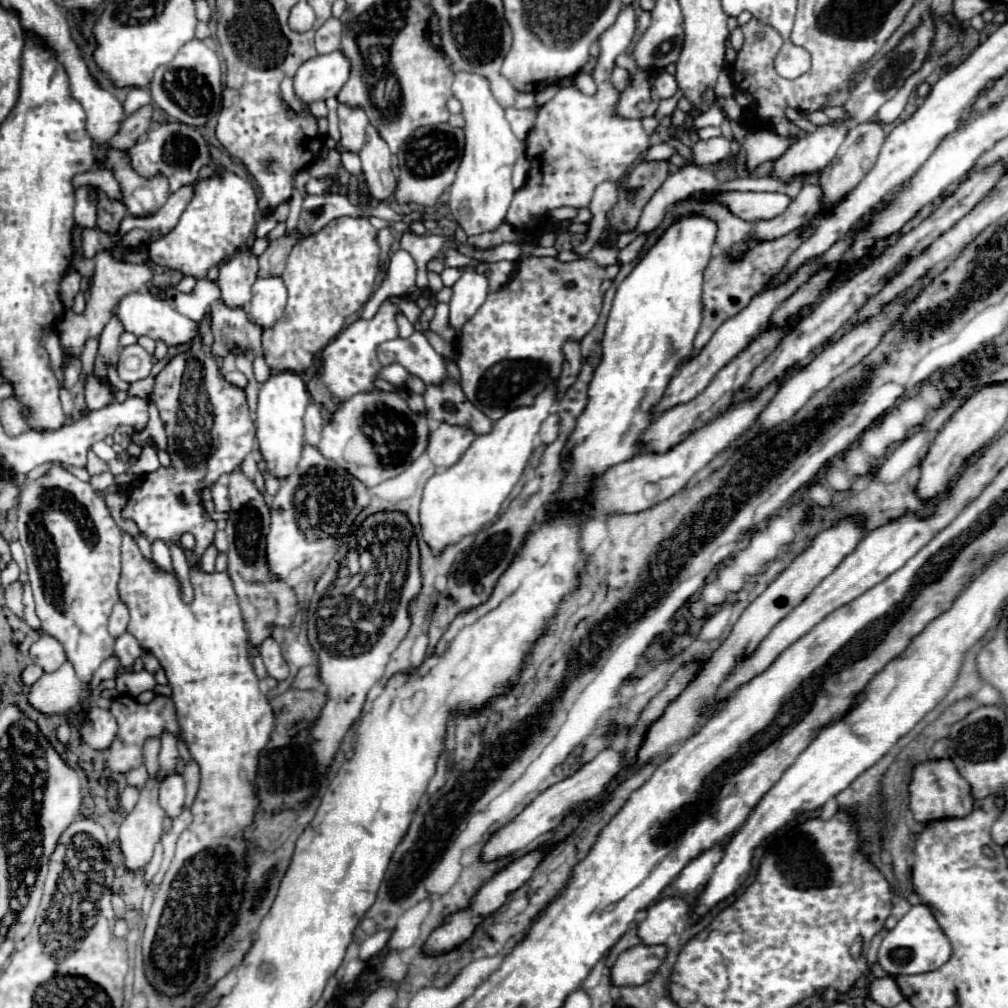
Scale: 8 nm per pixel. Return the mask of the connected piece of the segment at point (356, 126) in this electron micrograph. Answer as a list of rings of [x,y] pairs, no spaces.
[[[346,105],[338,107],[340,115],[340,141],[336,143],[336,149],[340,153],[358,153],[364,145],[366,135],[366,113],[362,109],[346,109]]]

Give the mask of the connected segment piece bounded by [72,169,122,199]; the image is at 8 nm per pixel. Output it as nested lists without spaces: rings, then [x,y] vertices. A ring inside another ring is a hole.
[[[92,169],[86,173],[78,173],[72,179],[74,187],[84,187],[84,185],[92,185],[92,187],[100,187],[106,191],[106,195],[110,199],[122,199],[122,193],[118,189],[118,183],[114,181],[114,175],[106,169]]]

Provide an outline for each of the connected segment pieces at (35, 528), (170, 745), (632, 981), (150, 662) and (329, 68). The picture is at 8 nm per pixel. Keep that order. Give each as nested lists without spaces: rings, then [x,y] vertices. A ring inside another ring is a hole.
[[[54,467],[42,479],[22,487],[18,503],[18,541],[28,559],[28,579],[42,631],[58,639],[76,677],[90,683],[100,663],[114,655],[108,617],[118,597],[122,531],[116,527],[104,499],[94,489]]]
[[[164,733],[160,741],[162,741],[162,749],[160,749],[158,761],[160,761],[160,773],[166,777],[166,775],[172,775],[172,771],[176,769],[178,749],[176,749],[176,739],[172,733]]]
[[[636,945],[624,951],[616,965],[612,967],[612,983],[614,985],[642,985],[654,973],[658,973],[660,965],[668,955],[666,945]]]
[[[144,651],[144,653],[142,653],[142,661],[144,661],[144,669],[154,675],[154,679],[156,679],[158,685],[168,685],[166,675],[164,675],[164,669],[162,669],[162,665],[158,663],[158,659],[156,659],[152,653]]]
[[[342,51],[318,55],[300,65],[294,75],[294,93],[302,103],[336,97],[348,75],[350,63],[342,57]]]

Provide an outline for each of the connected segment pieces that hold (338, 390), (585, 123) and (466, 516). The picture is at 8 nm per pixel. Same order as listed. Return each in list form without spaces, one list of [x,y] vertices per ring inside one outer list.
[[[386,299],[372,319],[356,319],[324,347],[318,373],[306,383],[312,401],[320,403],[324,409],[334,413],[352,395],[376,389],[374,381],[378,379],[382,369],[382,363],[378,361],[378,345],[398,337],[398,325],[396,325],[398,313],[400,307],[390,299]]]
[[[622,7],[616,23],[612,27],[608,27],[602,35],[600,35],[600,57],[598,57],[598,65],[592,71],[594,81],[598,85],[598,91],[588,97],[578,93],[578,97],[568,95],[568,91],[558,91],[546,105],[540,107],[538,117],[534,121],[534,129],[530,129],[528,139],[526,139],[526,159],[530,163],[530,171],[528,171],[528,181],[516,191],[514,201],[510,205],[510,211],[506,215],[506,223],[512,225],[518,231],[524,231],[528,235],[534,235],[542,223],[542,219],[546,217],[548,211],[556,209],[556,207],[588,207],[592,193],[596,189],[596,185],[600,185],[602,181],[622,181],[624,175],[630,171],[630,167],[642,157],[644,151],[648,151],[650,147],[650,135],[644,131],[642,121],[640,119],[624,119],[620,115],[616,115],[616,105],[620,99],[620,91],[614,87],[610,75],[614,69],[614,61],[620,53],[626,53],[632,37],[636,33],[636,15],[634,15],[634,7]]]
[[[556,383],[550,385],[550,389],[544,389],[534,405],[517,407],[510,413],[506,413],[506,417],[498,419],[494,423],[494,429],[486,435],[478,435],[470,449],[462,455],[462,459],[452,465],[450,469],[444,469],[440,473],[436,473],[424,487],[424,497],[420,503],[420,531],[422,531],[422,539],[428,543],[428,547],[432,549],[434,555],[440,555],[448,545],[454,545],[458,541],[462,541],[466,535],[474,535],[478,533],[484,525],[492,523],[504,503],[504,499],[510,495],[512,487],[518,483],[528,457],[534,451],[534,437],[538,435],[542,422],[550,415],[552,407],[556,405]]]

